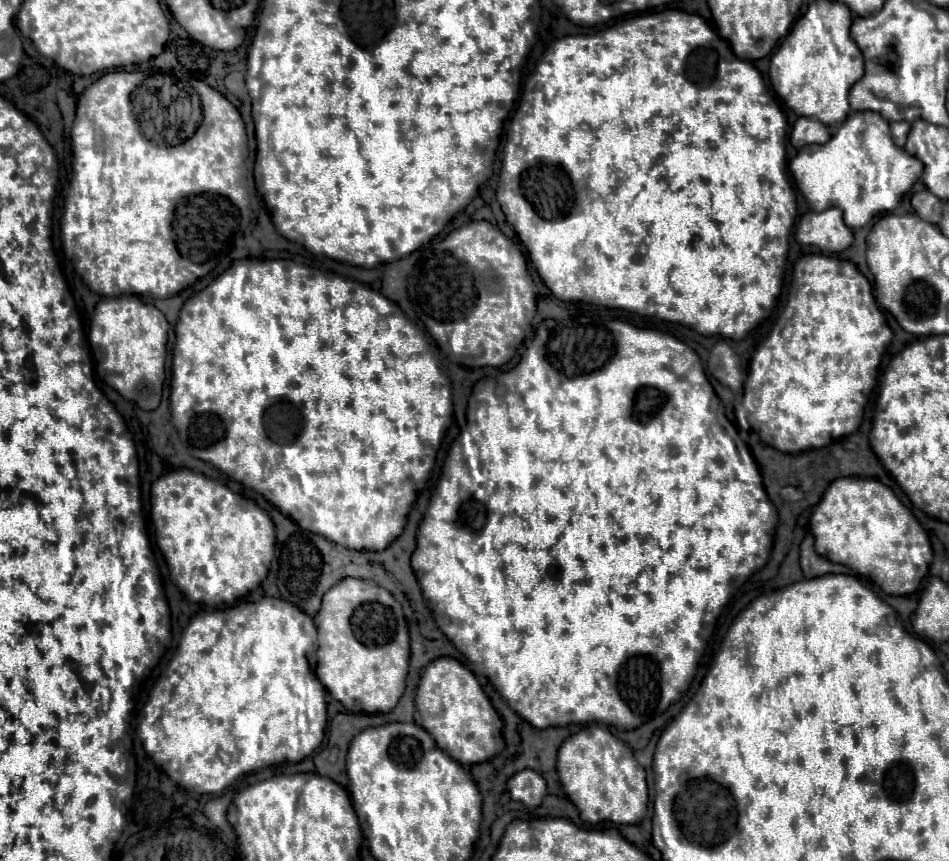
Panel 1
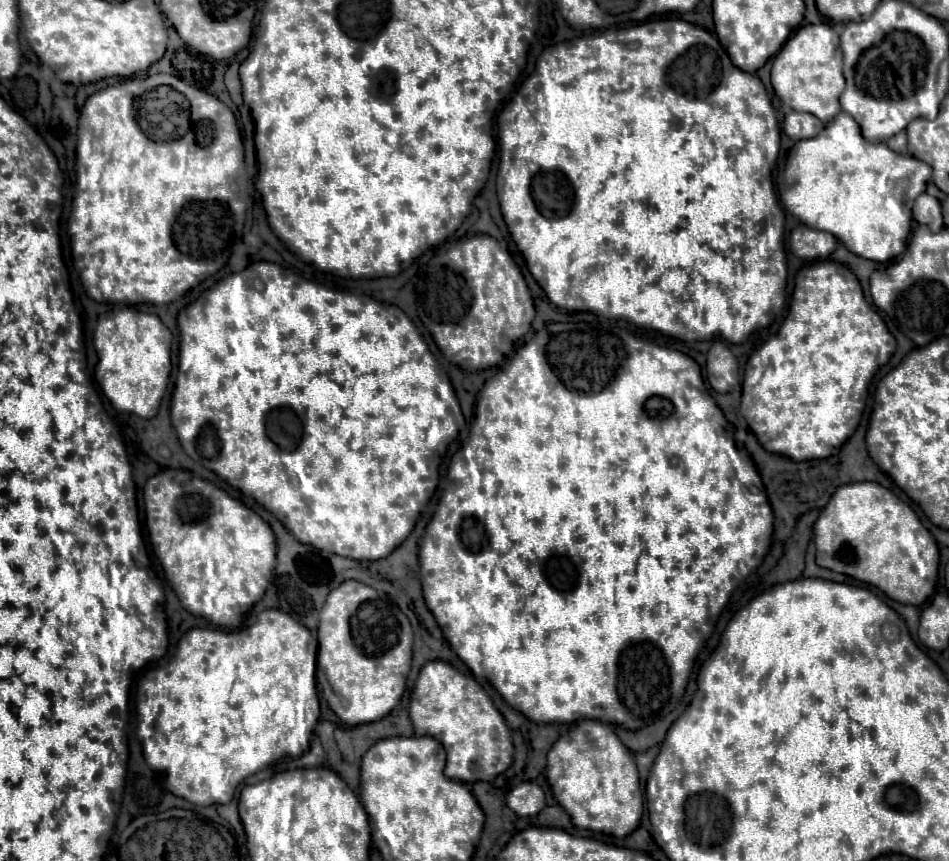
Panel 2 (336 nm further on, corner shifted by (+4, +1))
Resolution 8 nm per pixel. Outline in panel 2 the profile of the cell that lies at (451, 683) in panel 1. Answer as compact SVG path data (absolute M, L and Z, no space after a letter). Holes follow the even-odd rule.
M430 661L420 669L410 701L410 719L416 737L428 735L444 745L448 755L444 775L448 779L462 783L492 781L512 763L510 729L492 699L470 675L456 671L444 661Z

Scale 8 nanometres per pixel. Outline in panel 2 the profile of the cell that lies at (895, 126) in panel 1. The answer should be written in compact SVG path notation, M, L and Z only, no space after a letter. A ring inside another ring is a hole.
M900 131L900 133L894 135L892 139L888 139L886 145L888 145L892 151L896 151L896 153L906 153L906 133Z

